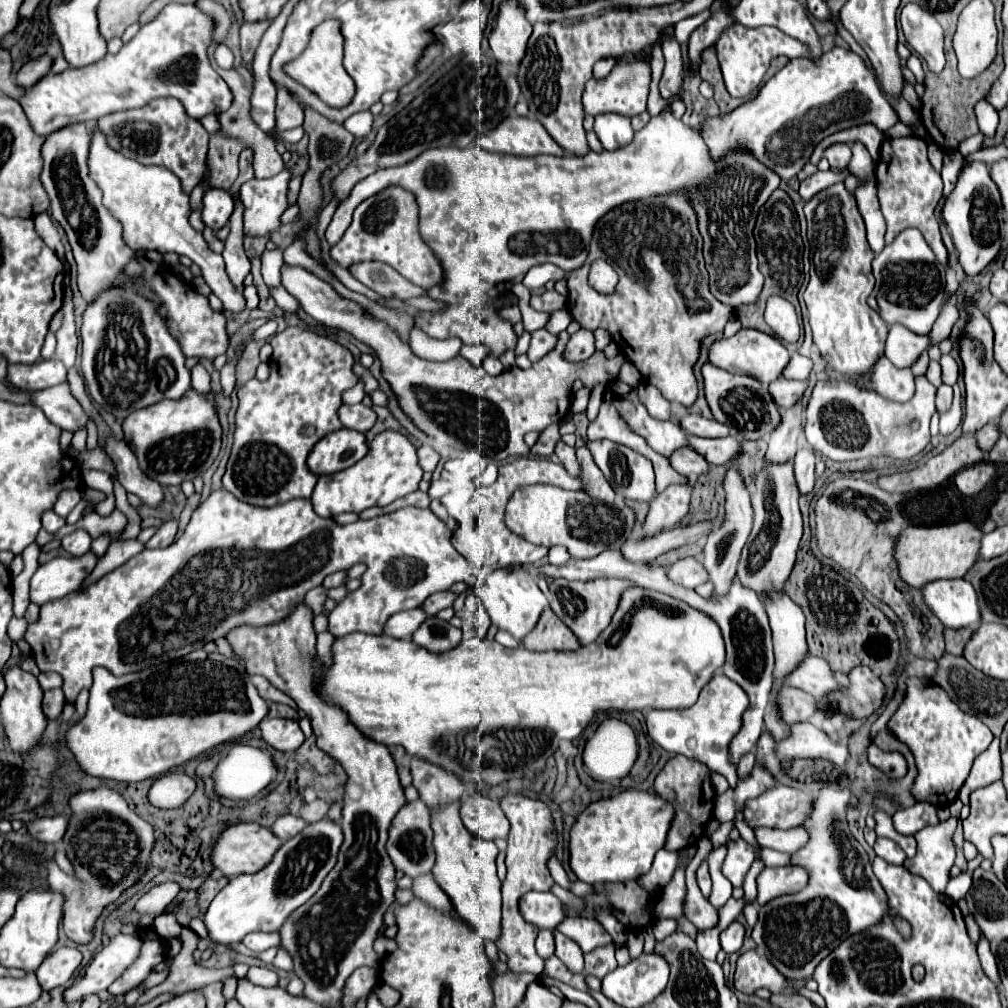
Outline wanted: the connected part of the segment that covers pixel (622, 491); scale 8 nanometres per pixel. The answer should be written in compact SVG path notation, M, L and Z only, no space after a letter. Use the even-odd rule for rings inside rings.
M591 441L587 443L587 447L591 449L597 467L603 471L605 479L609 481L609 485L613 487L617 495L631 499L631 501L647 501L647 503L657 495L653 465L643 455L627 449L625 445L615 445L611 441Z

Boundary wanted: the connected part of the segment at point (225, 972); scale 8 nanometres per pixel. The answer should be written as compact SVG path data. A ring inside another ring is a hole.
M185 927L181 931L181 943L183 943L183 949L181 953L171 961L171 967L169 967L169 977L143 993L143 997L135 1003L141 1005L141 1003L147 1003L151 1001L153 997L157 997L159 993L165 993L165 991L173 991L173 993L185 993L185 991L191 991L191 989L199 989L203 985L209 985L209 983L215 983L215 981L223 981L225 977L233 977L233 969L207 969L207 967L201 967L199 963L195 963L193 959L193 951L197 949L197 933L191 931L189 927Z

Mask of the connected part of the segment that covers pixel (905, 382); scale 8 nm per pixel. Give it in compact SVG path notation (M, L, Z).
M881 355L871 369L869 375L863 377L859 383L863 389L871 389L879 393L885 399L891 401L909 401L915 393L915 383L913 383L913 373L911 369L899 369L895 367L885 355Z

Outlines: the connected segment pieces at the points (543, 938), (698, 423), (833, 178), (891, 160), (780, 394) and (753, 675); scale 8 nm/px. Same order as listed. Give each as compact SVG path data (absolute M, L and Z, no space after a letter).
M541 929L539 935L537 935L537 941L535 941L535 947L537 947L537 953L547 959L553 955L555 951L555 941L553 941L553 931L551 929Z
M685 415L681 419L681 427L689 435L697 435L697 437L727 437L729 435L727 425L723 425L715 419L705 419L701 415Z
M845 168L840 174L833 173L833 171L817 171L815 175L807 177L805 181L801 181L801 189L799 189L799 195L803 201L809 201L815 193L823 191L825 187L833 185L833 183L842 182L849 176L850 173Z
M919 137L885 139L875 167L875 179L877 179L877 195L887 227L886 244L890 244L901 233L901 229L915 227L923 233L937 261L941 261L941 265L947 265L949 255L941 239L939 223L935 219L935 207L943 195L943 181L927 159L927 143Z
M777 379L777 381L769 383L769 393L779 409L789 409L791 405L795 405L795 399L803 397L805 389L807 389L807 383L803 383L803 381Z
M637 567L637 575L639 575L637 583L641 587L669 593L671 597L677 597L685 601L687 605L691 605L693 609L709 615L719 625L723 641L725 641L725 651L727 651L723 673L729 679L733 679L739 687L743 687L743 691L749 697L749 707L743 713L741 729L729 743L729 761L737 765L743 755L755 749L755 743L763 731L763 715L769 707L769 695L771 695L771 685L773 685L773 643L771 643L771 627L769 627L769 619L767 619L763 603L759 601L759 597L755 597L755 593L751 593L751 589L739 585L739 579L733 581L731 593L723 597L723 601L711 601L711 599L699 597L691 589L675 589L667 581L665 571L661 567Z

